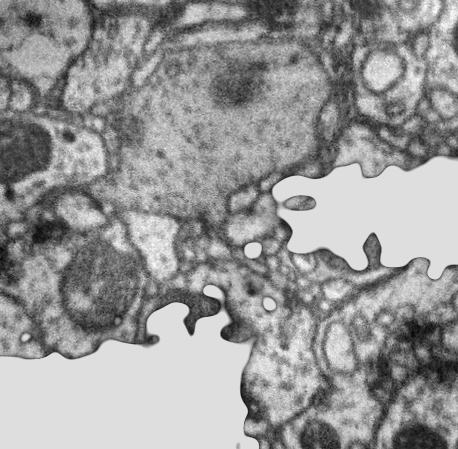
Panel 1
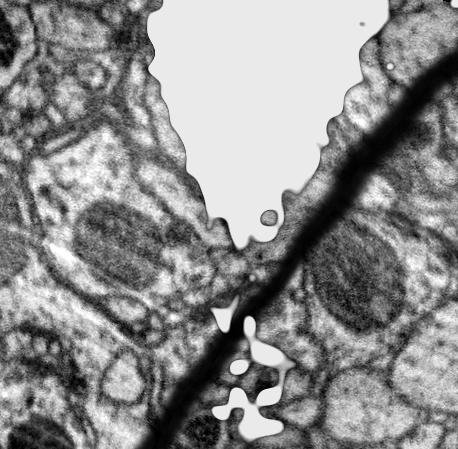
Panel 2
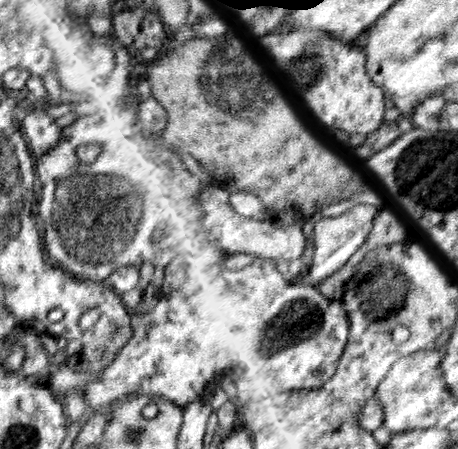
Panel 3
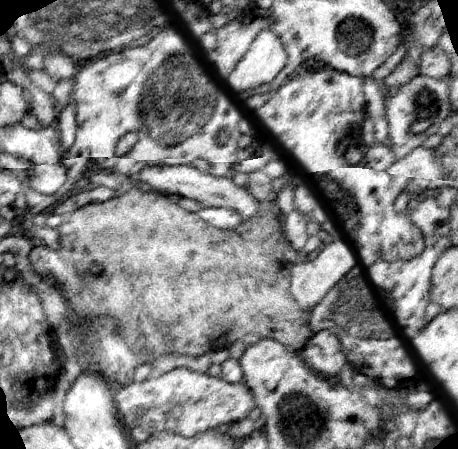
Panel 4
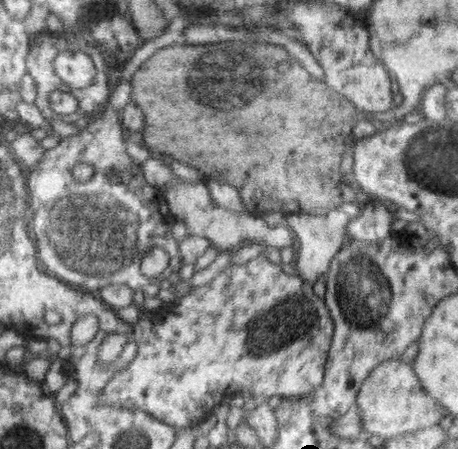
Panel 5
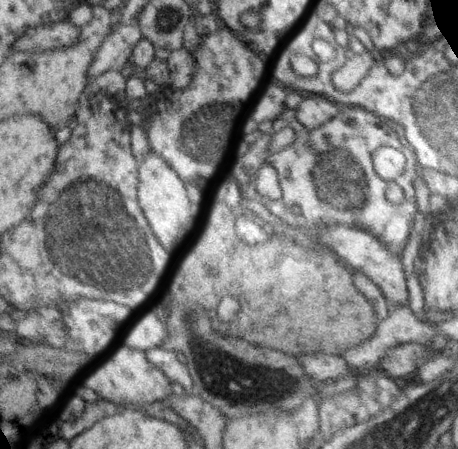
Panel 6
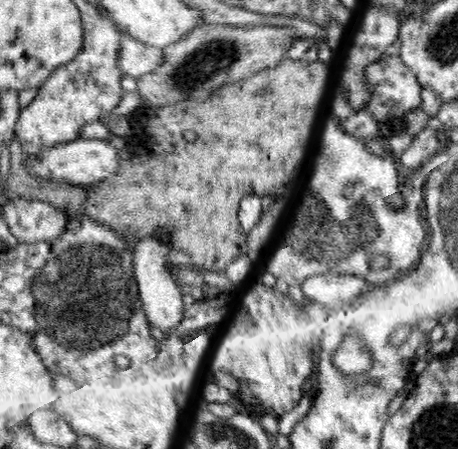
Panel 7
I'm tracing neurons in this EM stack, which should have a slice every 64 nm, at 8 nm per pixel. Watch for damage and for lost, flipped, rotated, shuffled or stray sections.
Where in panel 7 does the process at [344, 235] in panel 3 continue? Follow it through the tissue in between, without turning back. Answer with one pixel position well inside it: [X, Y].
[164, 300]

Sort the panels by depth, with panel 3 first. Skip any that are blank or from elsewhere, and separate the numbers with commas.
3, 5, 1, 4, 2, 7, 6

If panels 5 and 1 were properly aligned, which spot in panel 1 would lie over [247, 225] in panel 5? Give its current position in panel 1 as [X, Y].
[221, 228]

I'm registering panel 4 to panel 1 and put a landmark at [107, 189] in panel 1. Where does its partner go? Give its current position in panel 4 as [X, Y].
[290, 333]

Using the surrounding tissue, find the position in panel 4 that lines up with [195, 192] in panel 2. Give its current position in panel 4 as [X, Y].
[175, 195]

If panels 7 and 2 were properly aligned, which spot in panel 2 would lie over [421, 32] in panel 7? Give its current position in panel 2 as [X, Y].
[16, 26]

